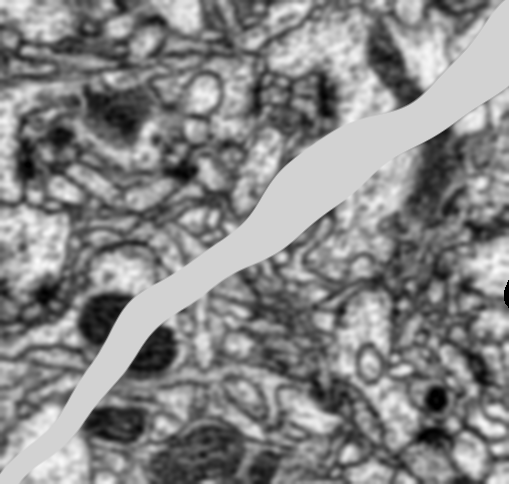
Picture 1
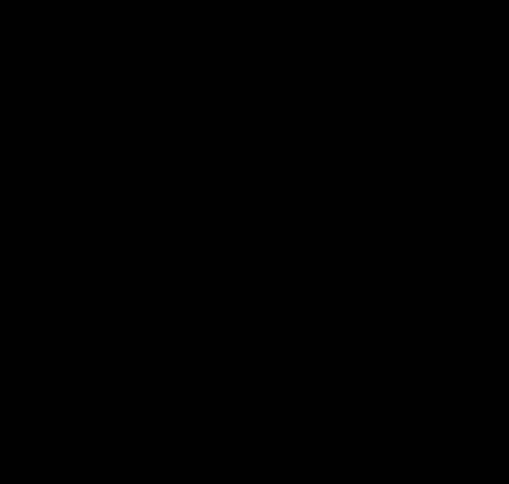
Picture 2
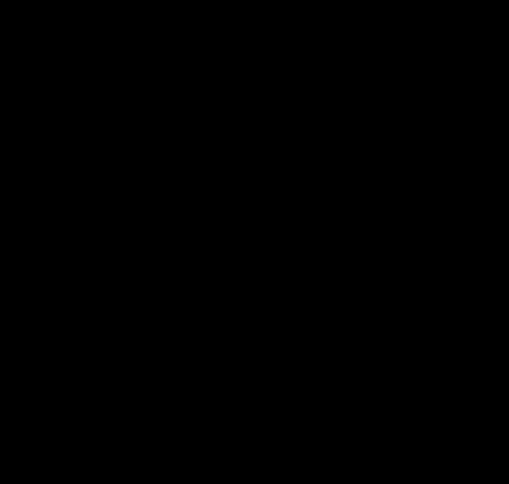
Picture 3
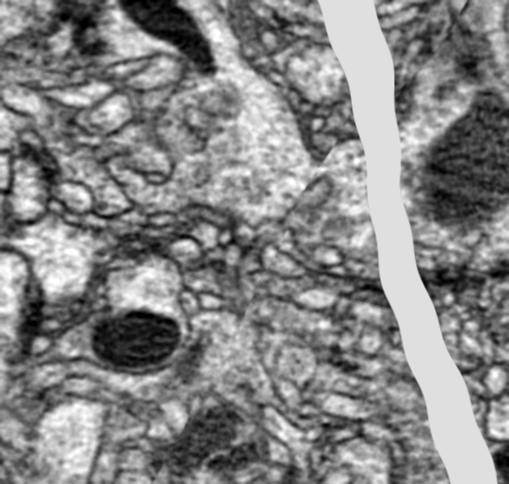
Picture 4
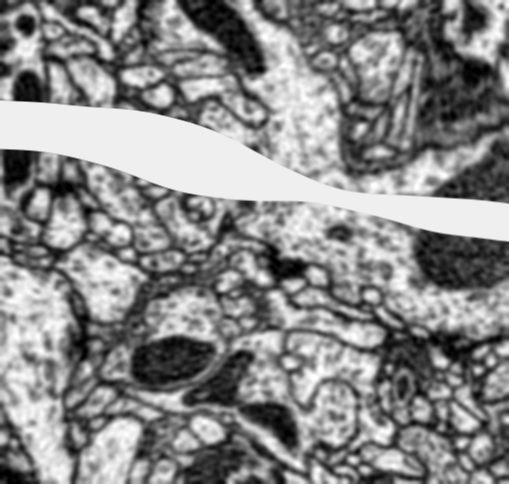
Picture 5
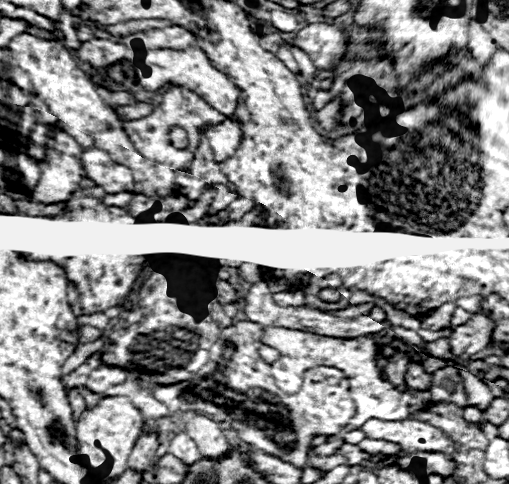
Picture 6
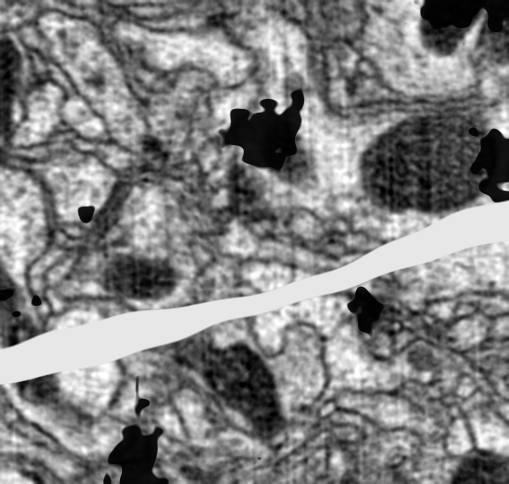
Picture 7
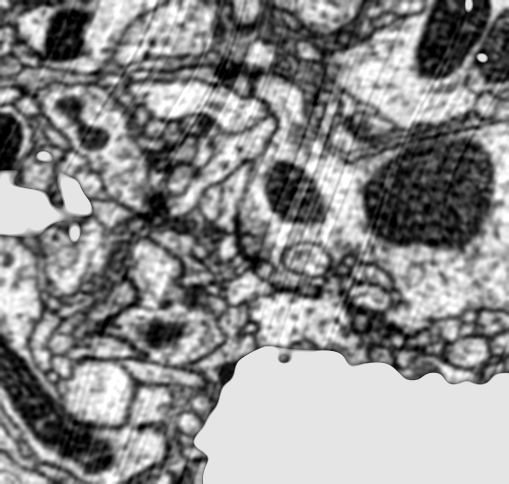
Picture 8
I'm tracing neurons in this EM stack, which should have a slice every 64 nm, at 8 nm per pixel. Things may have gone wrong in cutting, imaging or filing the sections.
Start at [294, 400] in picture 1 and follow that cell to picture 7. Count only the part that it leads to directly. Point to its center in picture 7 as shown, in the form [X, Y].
[393, 412]

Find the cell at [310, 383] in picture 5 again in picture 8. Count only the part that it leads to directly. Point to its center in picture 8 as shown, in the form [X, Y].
[281, 320]

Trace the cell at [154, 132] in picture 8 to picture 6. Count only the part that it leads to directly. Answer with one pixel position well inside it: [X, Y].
[121, 99]

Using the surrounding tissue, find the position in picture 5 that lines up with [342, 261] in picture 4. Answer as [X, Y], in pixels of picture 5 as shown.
[381, 301]

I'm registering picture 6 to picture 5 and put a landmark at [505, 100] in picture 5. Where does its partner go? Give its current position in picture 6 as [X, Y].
[467, 40]

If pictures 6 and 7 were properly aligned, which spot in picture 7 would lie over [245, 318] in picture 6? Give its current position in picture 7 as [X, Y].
[226, 252]

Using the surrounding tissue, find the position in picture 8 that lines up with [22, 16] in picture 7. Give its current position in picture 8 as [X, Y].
[22, 89]

